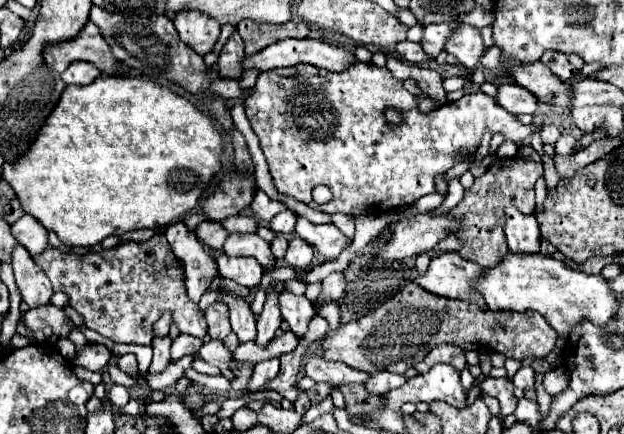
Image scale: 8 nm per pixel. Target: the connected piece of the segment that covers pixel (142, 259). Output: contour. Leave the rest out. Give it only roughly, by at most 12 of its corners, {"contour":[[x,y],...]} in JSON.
{"contour":[[164,234],[134,258],[48,246],[34,262],[84,324],[150,346],[154,320],[206,336]]}

